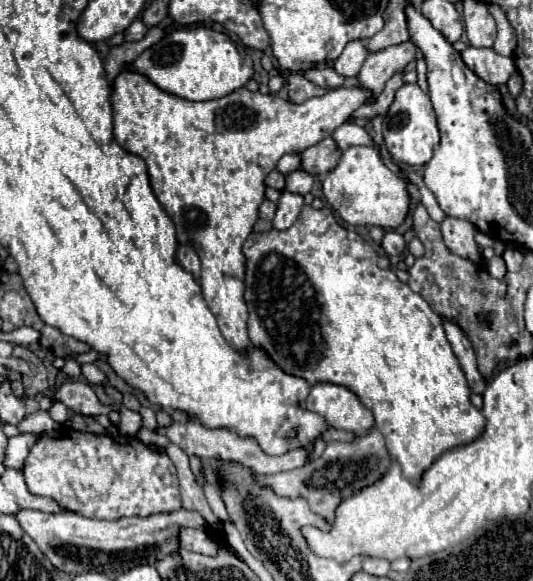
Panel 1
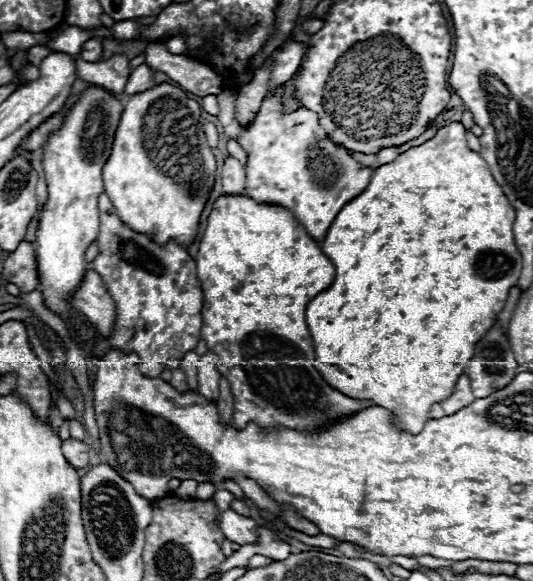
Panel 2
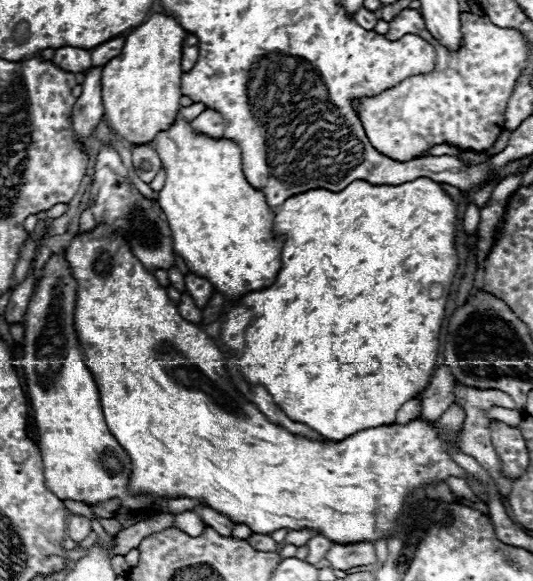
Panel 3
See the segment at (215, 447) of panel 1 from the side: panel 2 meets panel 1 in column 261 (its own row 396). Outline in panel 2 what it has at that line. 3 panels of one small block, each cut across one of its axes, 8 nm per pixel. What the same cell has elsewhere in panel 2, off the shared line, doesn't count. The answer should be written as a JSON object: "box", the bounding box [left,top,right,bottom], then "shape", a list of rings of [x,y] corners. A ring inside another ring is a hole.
{"box":[440,374,474,414],"shape":[[[462,374],[462,376],[458,378],[456,386],[454,386],[454,392],[452,392],[446,400],[442,400],[440,404],[442,404],[442,408],[444,408],[446,414],[454,414],[456,410],[468,406],[472,400],[474,400],[474,396],[472,396],[470,380],[468,380],[466,374]]]}

